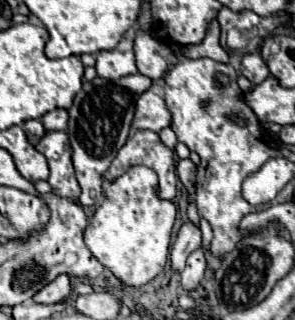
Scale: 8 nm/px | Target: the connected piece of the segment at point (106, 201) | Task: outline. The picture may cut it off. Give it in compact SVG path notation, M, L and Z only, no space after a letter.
M133 166L105 188L105 198L97 206L91 226L85 230L85 244L123 284L143 286L167 264L173 224L175 204L157 196L157 174L151 168Z

